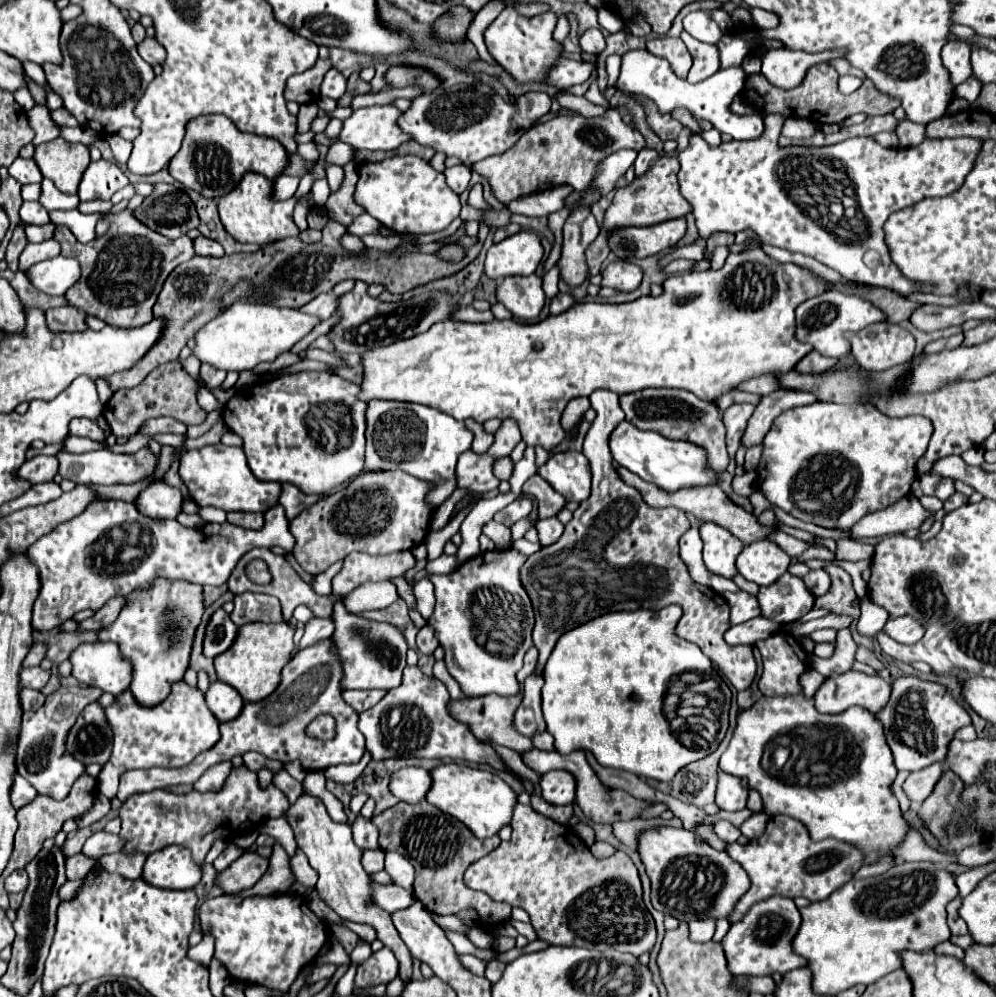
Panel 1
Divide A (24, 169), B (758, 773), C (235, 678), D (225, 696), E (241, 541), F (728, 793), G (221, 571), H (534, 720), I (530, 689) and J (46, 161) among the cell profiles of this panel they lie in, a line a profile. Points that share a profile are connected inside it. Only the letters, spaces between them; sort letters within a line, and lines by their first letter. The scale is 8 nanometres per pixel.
A
B
C
D
E G
F
H I
J

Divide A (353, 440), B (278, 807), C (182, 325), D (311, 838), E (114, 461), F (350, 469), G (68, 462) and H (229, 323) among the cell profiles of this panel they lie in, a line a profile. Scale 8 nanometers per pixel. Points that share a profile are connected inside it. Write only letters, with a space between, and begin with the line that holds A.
A F
B
C
D
E G
H

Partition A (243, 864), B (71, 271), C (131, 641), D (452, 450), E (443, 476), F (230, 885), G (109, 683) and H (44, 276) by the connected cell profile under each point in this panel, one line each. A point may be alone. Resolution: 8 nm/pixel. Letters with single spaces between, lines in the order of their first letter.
A F
B H
C
D E
G

